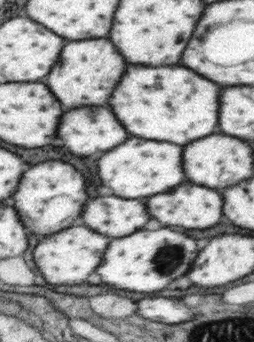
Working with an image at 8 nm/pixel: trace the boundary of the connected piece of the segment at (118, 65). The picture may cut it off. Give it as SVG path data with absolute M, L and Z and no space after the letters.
M109 38L89 40L89 42L71 42L65 46L65 54L61 54L61 62L57 62L57 70L49 74L49 88L69 108L107 106L125 70L127 70L127 62L117 52L117 48L113 46Z

